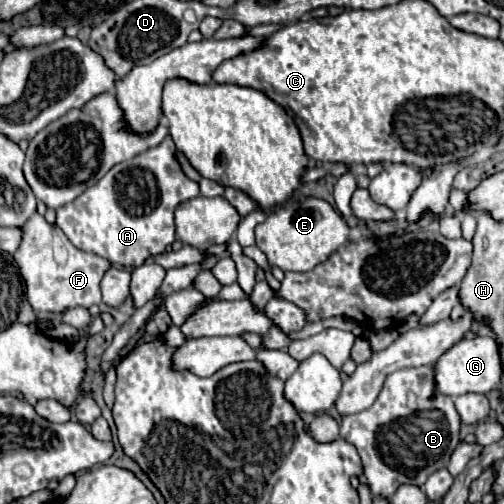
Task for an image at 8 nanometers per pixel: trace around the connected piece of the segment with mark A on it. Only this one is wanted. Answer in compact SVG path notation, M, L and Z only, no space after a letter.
M166 136L160 146L114 166L100 184L56 210L58 228L76 248L98 254L122 268L138 268L150 256L166 252L176 240L176 206L200 196L198 184L182 172L174 150L172 138Z

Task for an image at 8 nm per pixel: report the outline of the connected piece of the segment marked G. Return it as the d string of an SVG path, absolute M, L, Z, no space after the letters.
M478 336L474 340L464 338L458 342L458 346L452 346L438 362L434 362L436 368L436 390L446 396L462 396L468 392L480 392L488 394L490 390L502 388L502 360L498 352L496 338L490 336Z

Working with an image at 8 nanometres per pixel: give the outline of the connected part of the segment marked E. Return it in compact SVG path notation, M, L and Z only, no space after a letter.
M306 198L304 202L292 202L268 214L256 228L256 244L268 256L272 266L294 272L312 270L316 264L326 262L340 246L350 240L350 226L346 220L322 198Z

